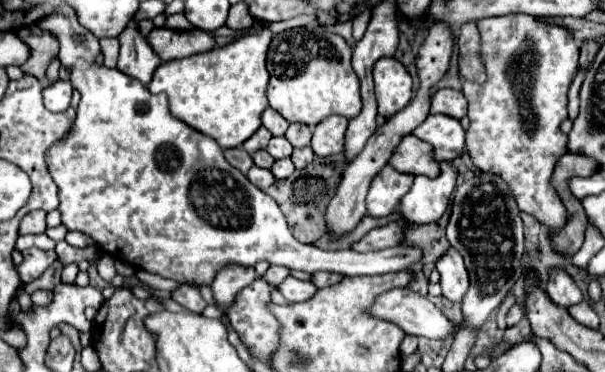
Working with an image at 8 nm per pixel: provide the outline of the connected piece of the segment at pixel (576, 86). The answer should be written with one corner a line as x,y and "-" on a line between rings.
579,71
569,87
569,119
571,121
575,121
579,115
579,89
581,89
583,77
585,77
585,71

